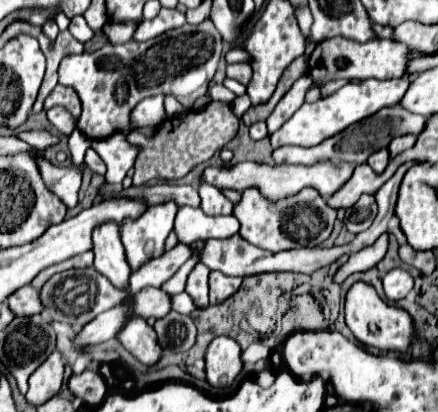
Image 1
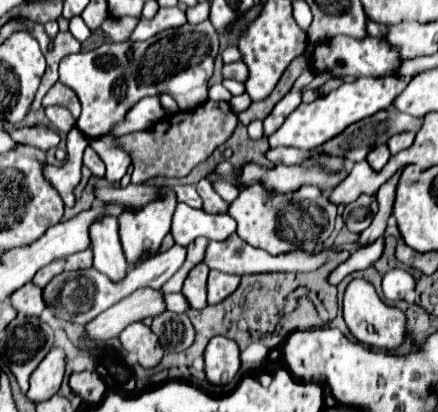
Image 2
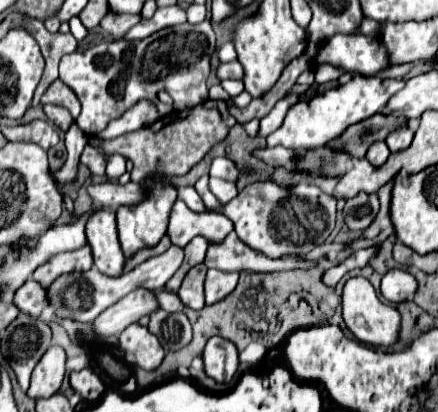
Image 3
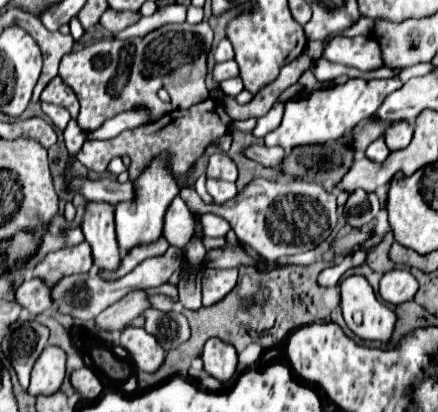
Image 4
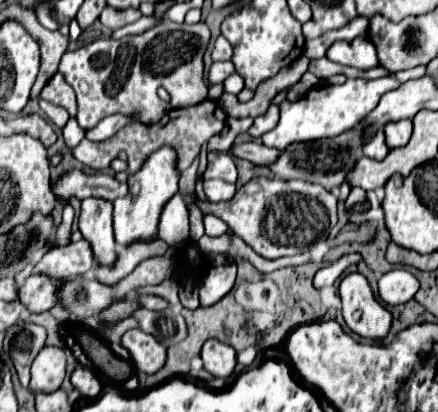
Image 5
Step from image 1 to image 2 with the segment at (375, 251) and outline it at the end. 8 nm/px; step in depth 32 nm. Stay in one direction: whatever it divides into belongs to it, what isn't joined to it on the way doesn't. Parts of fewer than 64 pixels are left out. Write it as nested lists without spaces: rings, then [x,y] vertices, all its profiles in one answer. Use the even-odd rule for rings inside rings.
[[[380,236],[374,244],[352,252],[352,256],[330,274],[330,284],[340,284],[342,278],[346,278],[348,274],[374,266],[374,262],[382,256],[382,252],[384,252],[384,236]]]

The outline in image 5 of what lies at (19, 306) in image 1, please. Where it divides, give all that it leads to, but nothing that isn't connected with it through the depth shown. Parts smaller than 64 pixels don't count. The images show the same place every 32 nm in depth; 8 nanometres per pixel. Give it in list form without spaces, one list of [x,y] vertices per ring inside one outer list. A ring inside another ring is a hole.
[[[28,276],[24,284],[18,288],[18,300],[32,314],[46,312],[58,302],[56,298],[58,288],[60,288],[60,280],[50,280],[46,276]]]

